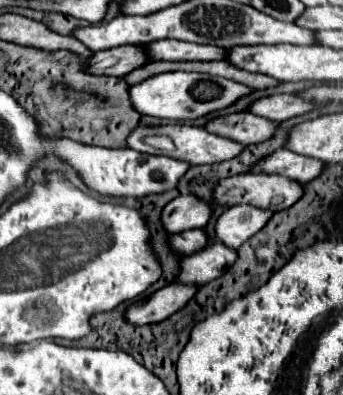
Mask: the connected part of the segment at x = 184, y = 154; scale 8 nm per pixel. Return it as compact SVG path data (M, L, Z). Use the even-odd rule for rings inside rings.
M164 124L164 126L136 126L136 130L132 130L132 134L128 134L126 138L126 144L128 148L136 150L136 152L150 152L150 154L164 154L164 156L170 156L170 158L176 158L176 160L182 160L182 162L188 162L188 164L214 164L214 162L222 162L222 160L228 160L228 158L234 158L236 154L240 154L240 150L244 148L242 144L238 142L232 142L228 138L222 138L222 136L216 136L216 134L210 134L198 126L186 126L186 124ZM146 134L166 134L172 138L174 142L174 150L172 152L162 152L162 150L152 150L148 146L144 146L140 142L142 136Z

